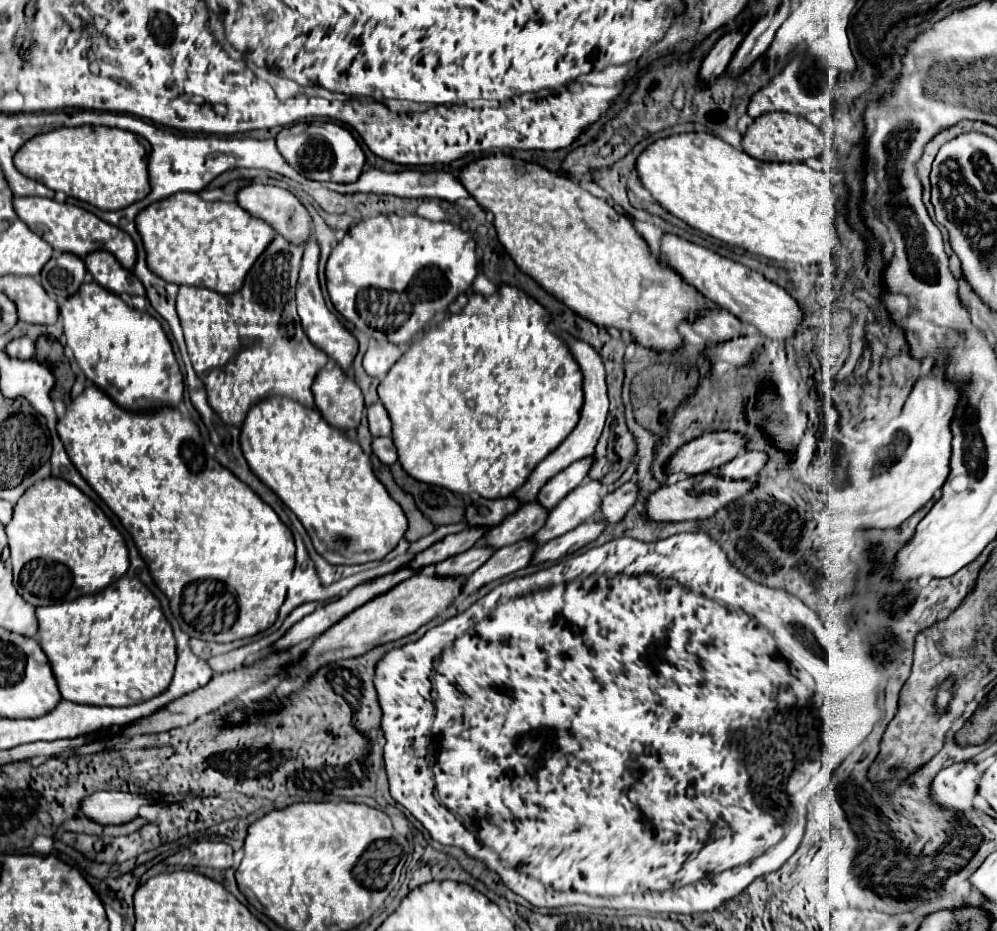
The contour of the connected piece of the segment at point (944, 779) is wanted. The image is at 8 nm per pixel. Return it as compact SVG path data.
M961 762L941 770L931 786L929 800L937 804L945 812L967 812L971 808L971 800L977 794L977 770L971 762Z

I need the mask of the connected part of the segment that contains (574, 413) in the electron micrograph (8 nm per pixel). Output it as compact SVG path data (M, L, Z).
M499 284L497 292L491 296L483 294L469 296L461 312L451 314L449 318L441 320L437 326L429 328L419 340L411 342L401 360L397 360L397 364L387 372L387 376L379 384L379 398L393 422L393 442L397 446L399 462L409 476L425 484L445 486L455 494L479 494L483 498L503 498L519 490L529 478L529 474L535 470L535 466L571 434L571 430L579 422L579 412L583 406L583 372L579 364L573 360L573 354L565 346L565 342L549 330L549 322L551 322L549 310L543 308L537 300L529 298L523 290L515 286Z

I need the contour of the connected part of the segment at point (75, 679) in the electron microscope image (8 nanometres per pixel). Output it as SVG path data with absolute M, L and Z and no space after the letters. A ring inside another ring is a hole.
M119 578L101 592L73 602L37 608L41 648L49 656L59 692L65 700L95 706L131 706L165 692L171 684L177 661L176 639L171 624L163 622L159 600L137 580Z

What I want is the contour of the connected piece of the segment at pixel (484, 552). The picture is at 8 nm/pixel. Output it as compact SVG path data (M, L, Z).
M477 542L475 546L471 546L469 550L455 554L443 562L439 562L435 566L435 574L437 576L455 576L455 578L467 578L471 576L477 568L481 568L491 554L495 552L495 548L491 548L485 542Z

